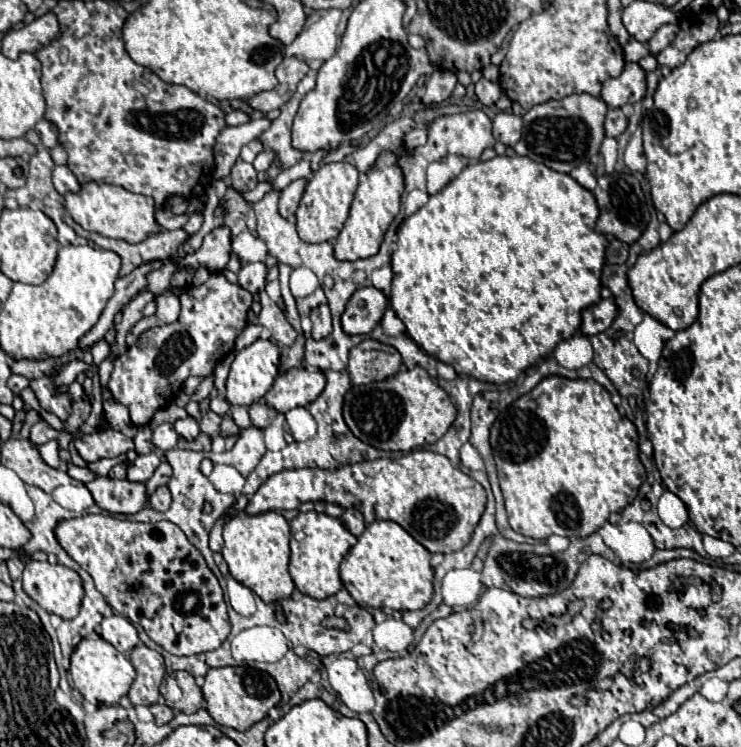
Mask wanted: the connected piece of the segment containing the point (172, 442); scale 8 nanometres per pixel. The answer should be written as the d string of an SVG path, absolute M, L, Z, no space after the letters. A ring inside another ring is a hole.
M161 423L155 431L153 431L153 445L161 451L169 451L173 447L177 447L177 441L179 441L179 435L177 431L173 429L171 423Z

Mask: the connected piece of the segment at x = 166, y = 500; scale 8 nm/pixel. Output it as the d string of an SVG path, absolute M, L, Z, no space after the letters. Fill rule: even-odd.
M167 485L157 487L155 493L149 497L149 505L155 511L167 511L169 509L169 503L171 503L171 493L169 493L169 487Z

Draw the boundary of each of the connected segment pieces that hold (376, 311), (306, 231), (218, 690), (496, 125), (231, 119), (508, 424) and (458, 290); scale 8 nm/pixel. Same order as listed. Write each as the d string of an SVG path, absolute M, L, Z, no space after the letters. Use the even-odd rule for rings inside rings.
M363 287L353 293L345 313L341 317L341 327L347 335L369 335L373 327L381 321L385 313L387 299L375 287Z
M347 161L325 163L313 173L313 177L307 181L305 193L297 209L297 231L305 243L323 243L339 235L345 219L349 217L349 207L357 183L359 183L359 171Z
M221 667L209 669L205 675L203 697L207 701L209 715L223 727L233 727L237 731L249 729L253 723L261 721L271 707L275 707L281 699L277 685L271 675L251 669L251 667Z
M499 113L493 119L493 137L503 145L513 147L521 137L521 127L523 127L521 117L513 113Z
M233 109L231 113L227 113L225 121L227 121L227 125L229 125L229 127L237 127L237 125L249 123L249 121L251 121L251 117L249 117L245 111L241 111L241 109Z
M545 377L533 391L521 395L501 411L491 427L491 447L509 525L513 531L541 541L549 535L573 539L595 533L613 511L625 509L637 497L639 483L645 479L645 467L639 461L635 425L617 411L607 389L591 379Z
M495 157L491 161L479 161L465 167L449 185L439 193L431 195L429 201L411 217L403 221L397 231L397 249L391 257L393 267L393 287L391 287L391 307L395 315L405 323L407 335L429 355L451 365L459 375L469 375L487 383L509 383L519 377L527 367L531 367L539 357L547 357L553 347L569 339L581 325L581 311L595 305L601 295L601 269L605 263L607 239L603 233L595 233L599 209L591 191L581 187L575 179L565 173L557 173L543 163L533 163L529 157Z

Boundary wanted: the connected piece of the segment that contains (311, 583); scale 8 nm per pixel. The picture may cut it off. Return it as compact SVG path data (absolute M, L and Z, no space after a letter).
M317 511L299 513L291 521L291 557L289 557L289 573L293 577L295 587L303 595L309 595L313 599L327 599L335 595L343 587L339 579L339 563L355 543L357 539L345 529L341 519Z

